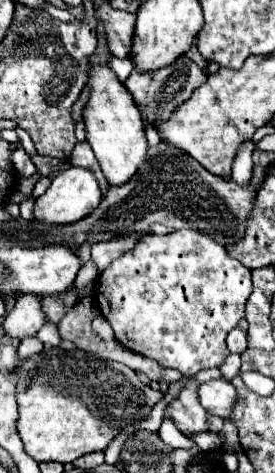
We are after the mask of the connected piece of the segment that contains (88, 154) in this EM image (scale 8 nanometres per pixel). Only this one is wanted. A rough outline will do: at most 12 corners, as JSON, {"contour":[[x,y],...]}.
{"contour":[[87,140],[75,144],[69,162],[97,174],[101,190],[109,188]]}

